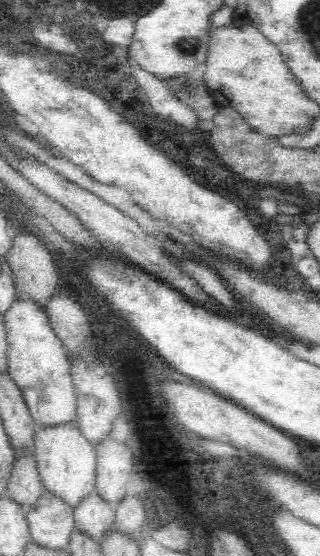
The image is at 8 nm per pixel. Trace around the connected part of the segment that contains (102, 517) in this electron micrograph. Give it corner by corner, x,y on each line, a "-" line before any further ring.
97,488
87,490
75,504
75,526
83,528
87,534
99,540
107,530
107,524
115,520
115,506
103,498
103,492

